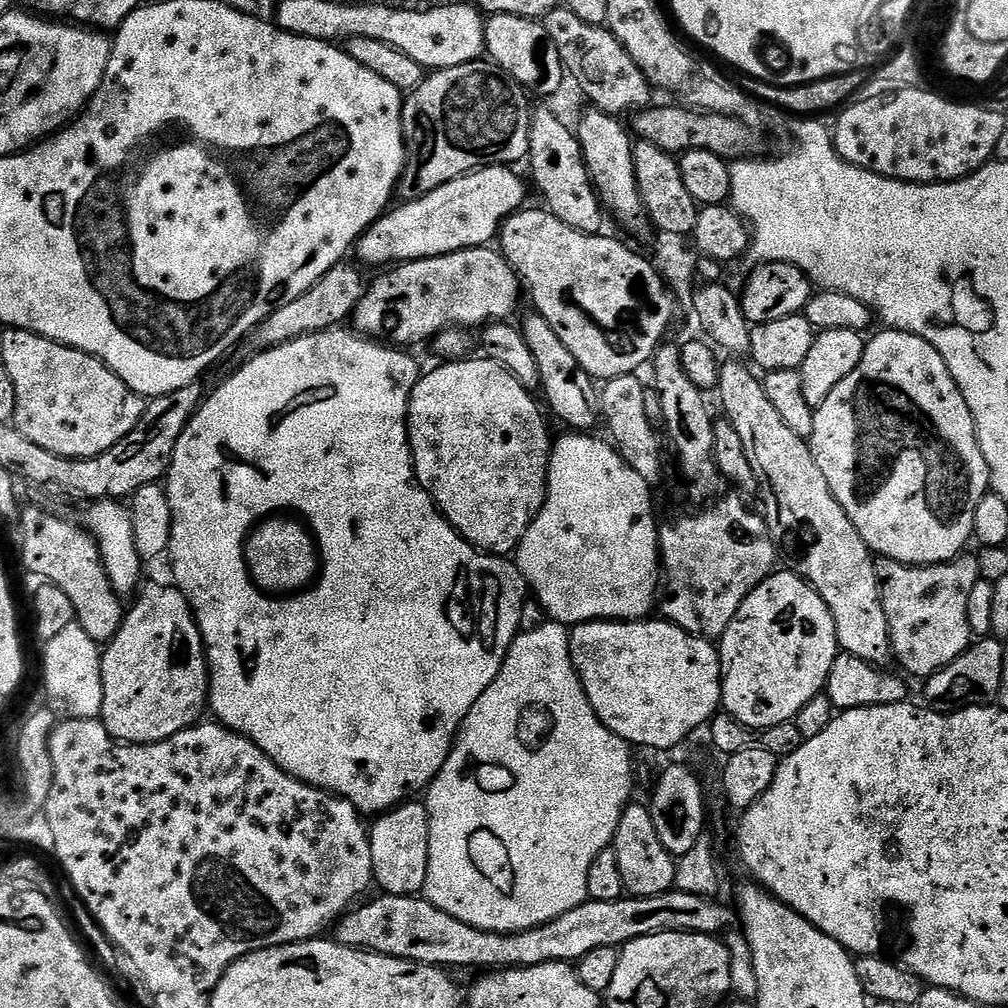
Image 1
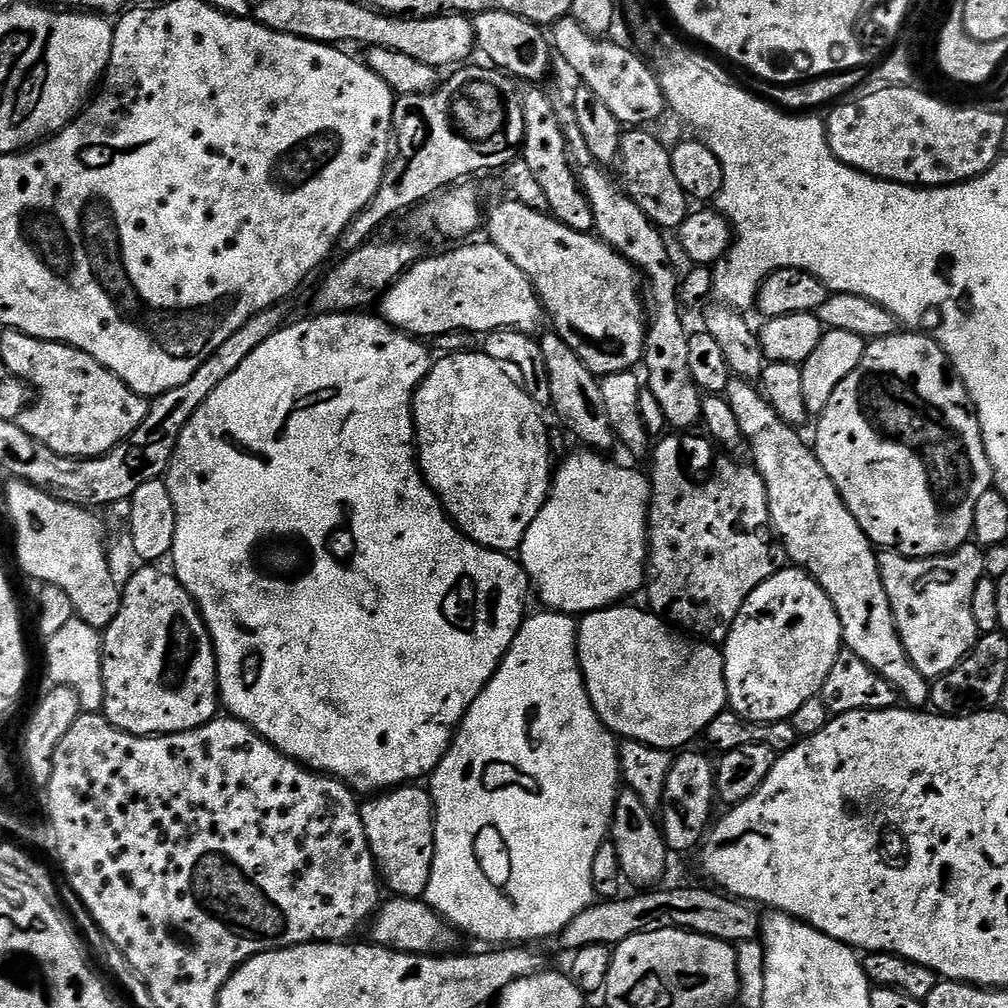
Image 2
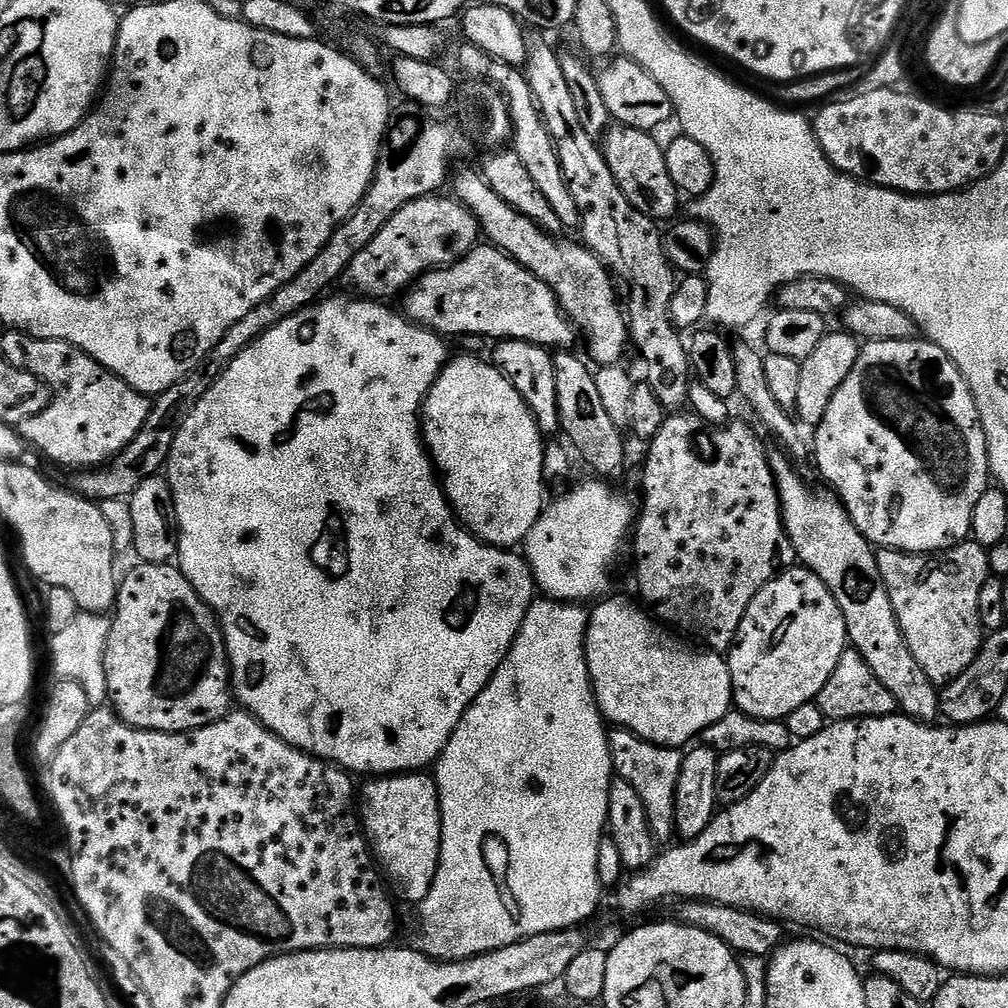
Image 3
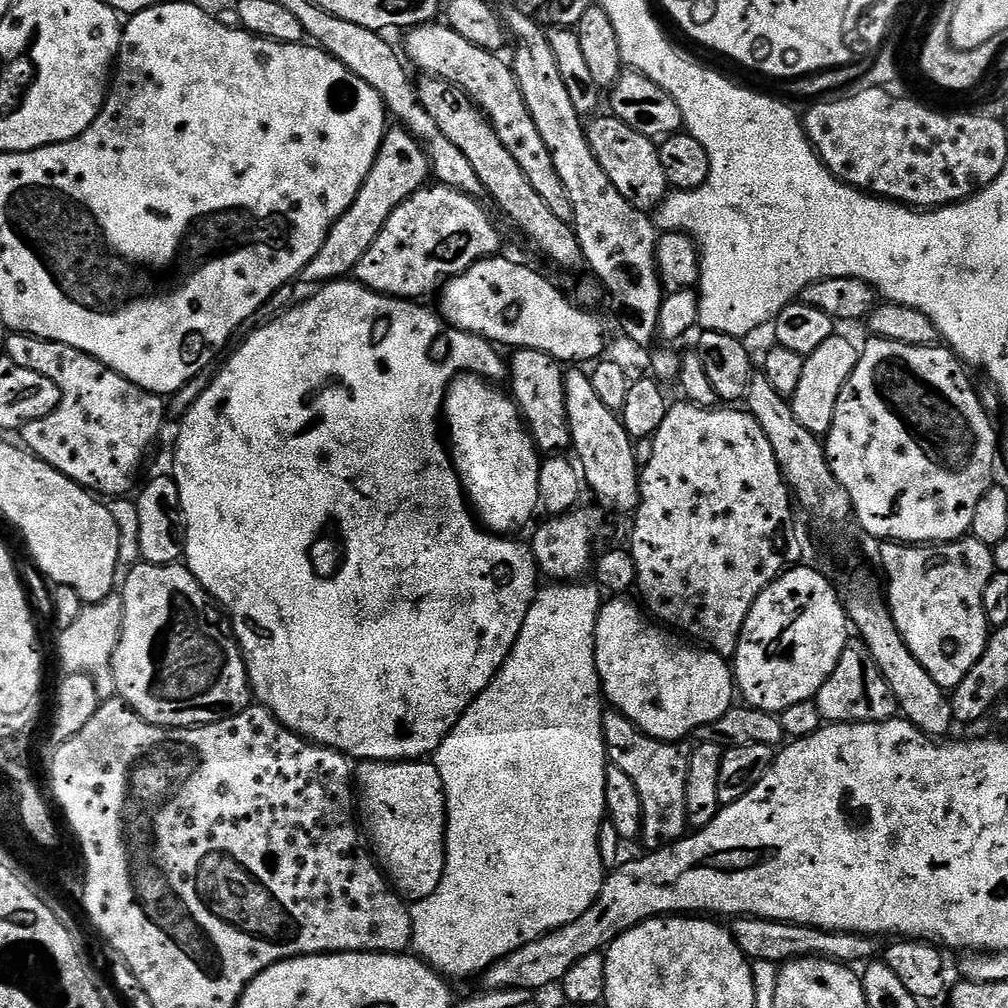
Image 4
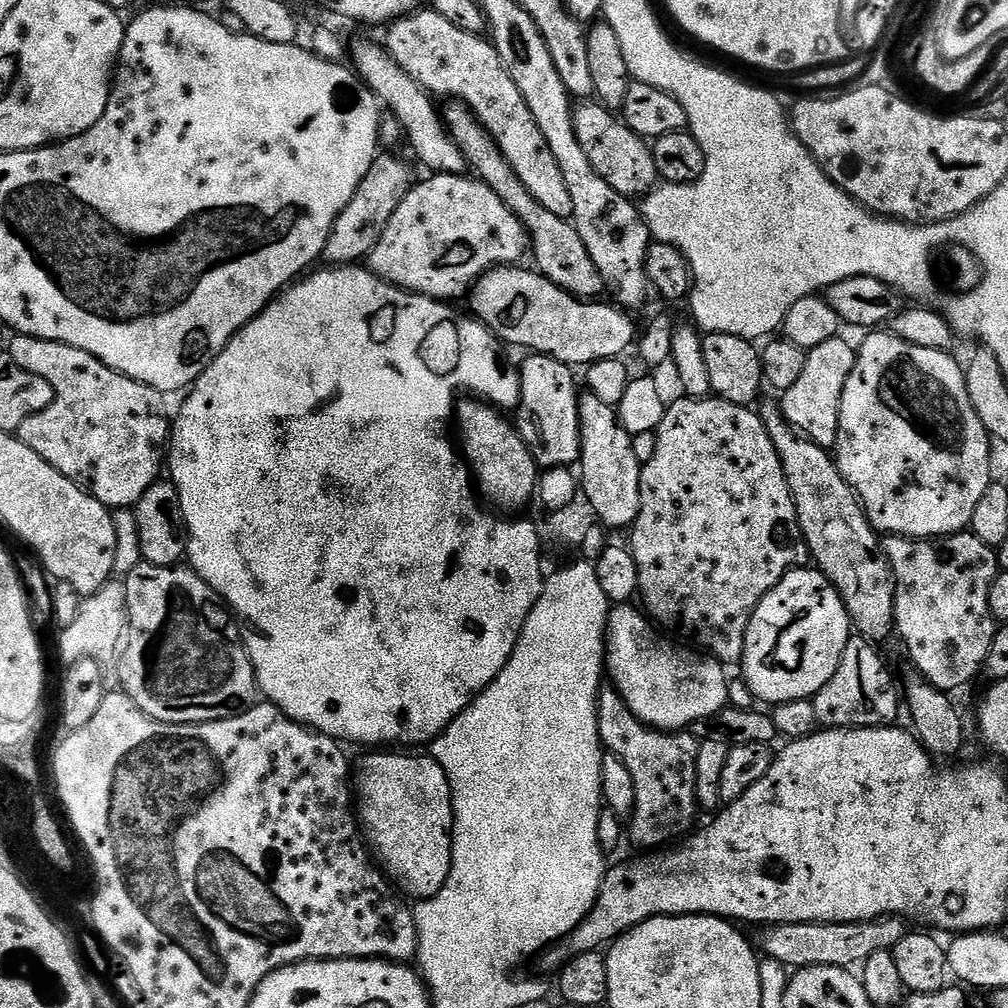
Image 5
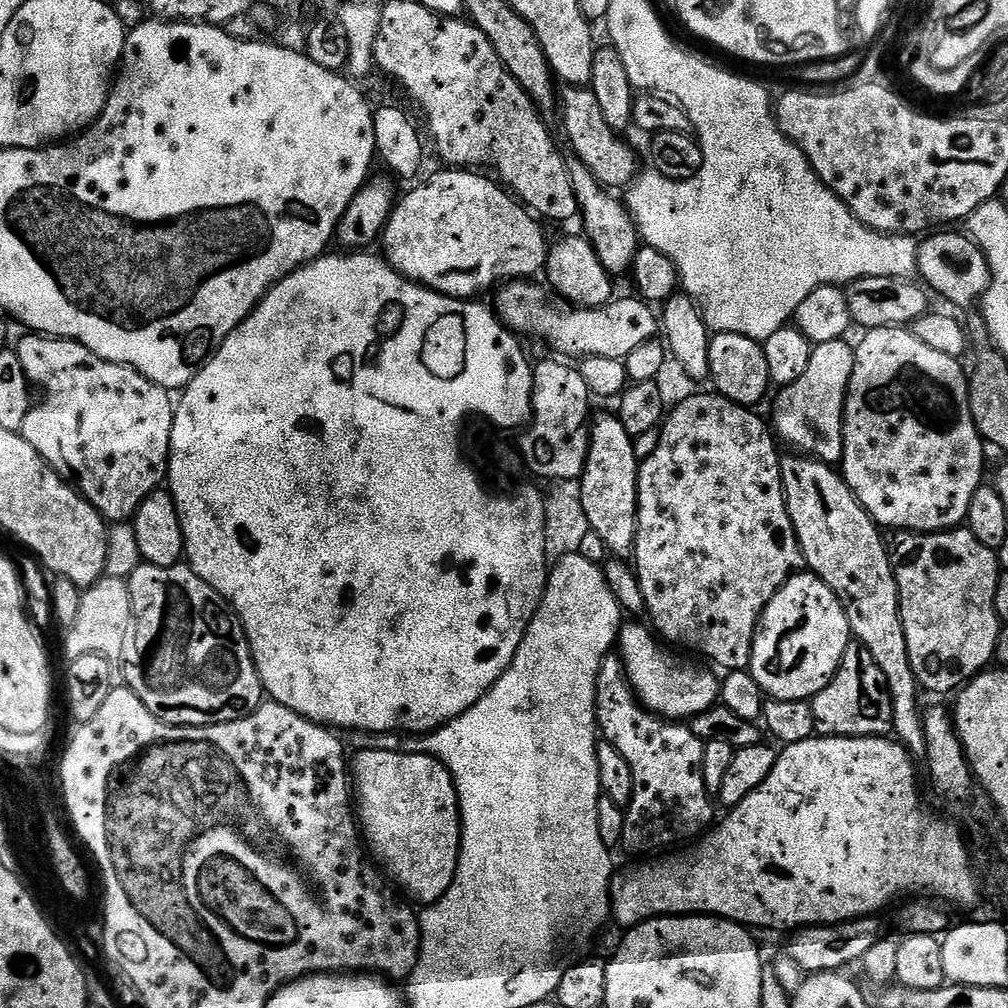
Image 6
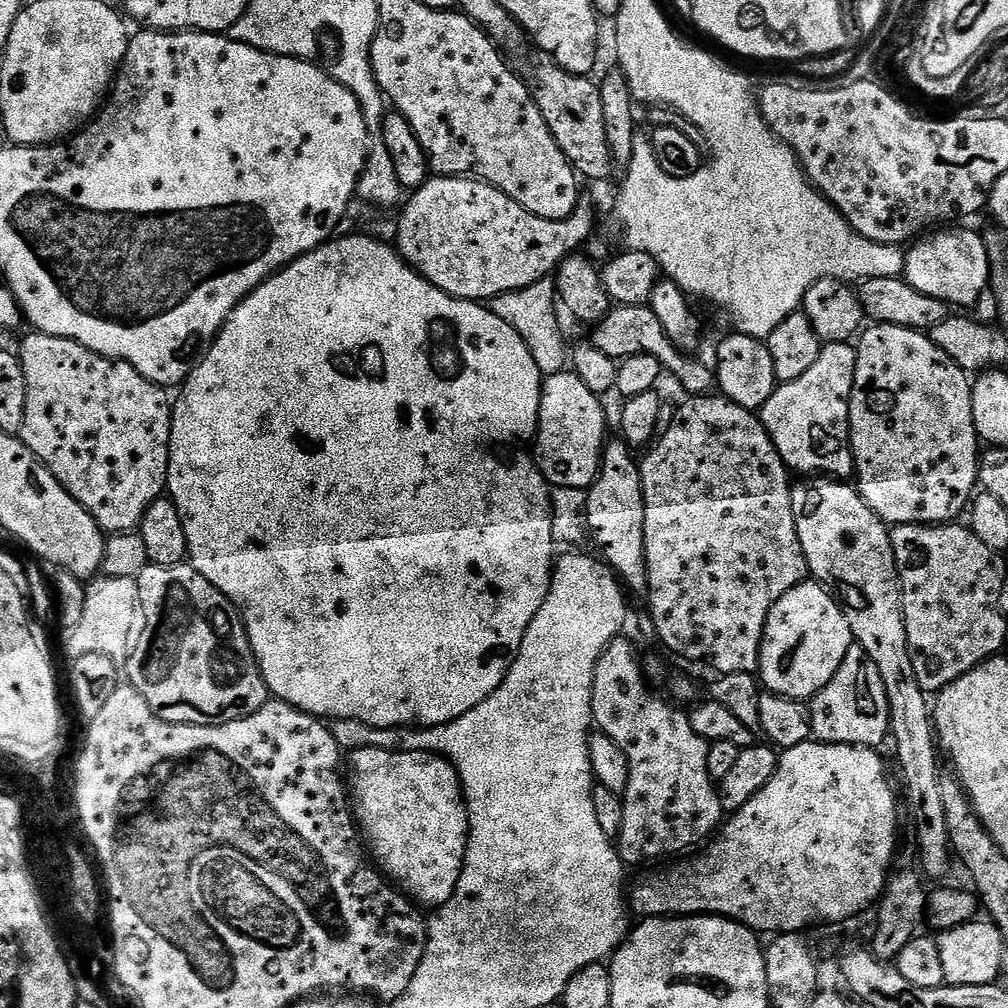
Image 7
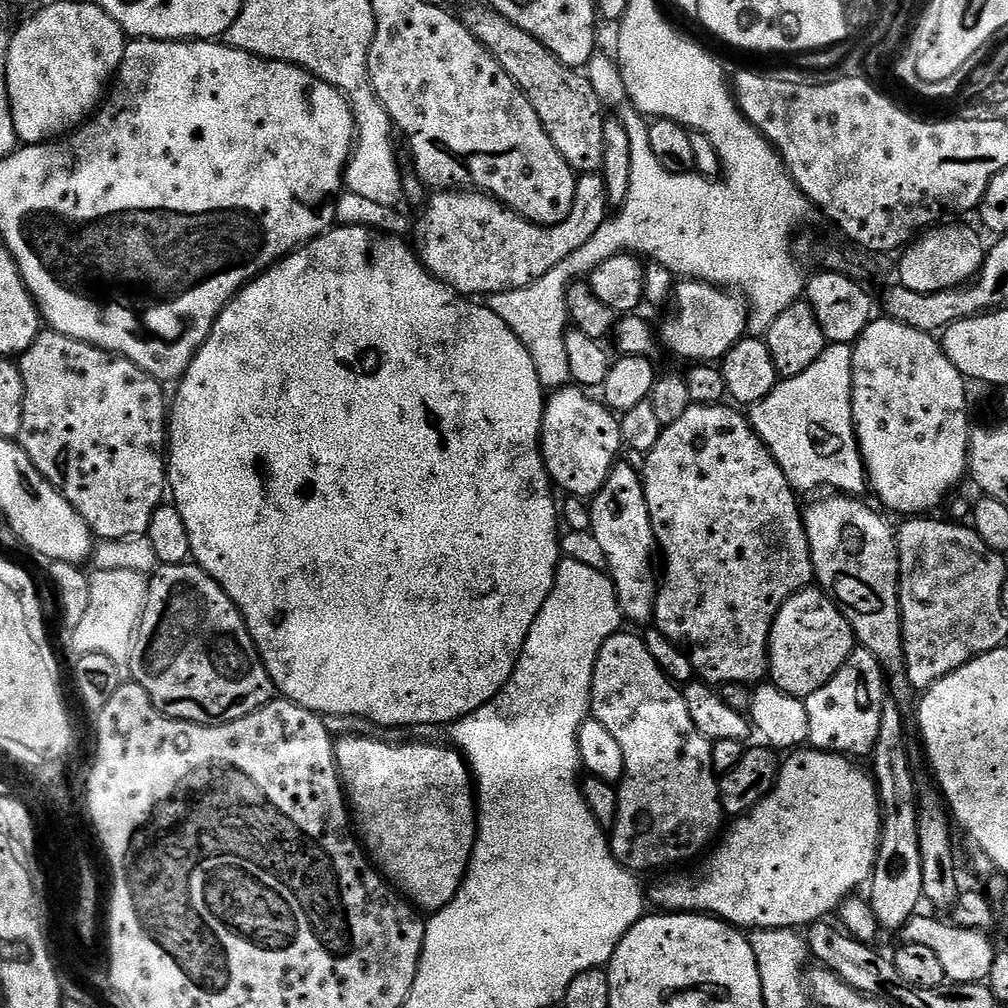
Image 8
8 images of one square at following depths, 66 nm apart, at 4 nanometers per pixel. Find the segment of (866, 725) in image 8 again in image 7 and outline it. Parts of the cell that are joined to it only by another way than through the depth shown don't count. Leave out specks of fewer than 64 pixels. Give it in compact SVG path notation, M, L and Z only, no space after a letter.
M858 646L848 651L834 678L830 678L823 690L812 697L810 711L812 734L821 744L849 744L879 749L880 743L889 739L886 686L882 686L882 674L878 674L878 666L874 666L870 654Z

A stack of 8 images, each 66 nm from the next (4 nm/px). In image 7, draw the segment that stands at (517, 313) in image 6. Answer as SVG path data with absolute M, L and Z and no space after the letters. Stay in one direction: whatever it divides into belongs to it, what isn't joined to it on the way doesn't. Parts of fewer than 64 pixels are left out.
M616 306L609 311L608 315L595 325L594 343L602 354L611 356L617 362L624 361L629 356L649 355L656 358L661 364L663 371L669 376L672 375L682 387L688 391L689 397L706 396L714 388L714 372L700 360L695 360L695 355L678 350L674 342L662 330L662 322L658 314L650 306Z

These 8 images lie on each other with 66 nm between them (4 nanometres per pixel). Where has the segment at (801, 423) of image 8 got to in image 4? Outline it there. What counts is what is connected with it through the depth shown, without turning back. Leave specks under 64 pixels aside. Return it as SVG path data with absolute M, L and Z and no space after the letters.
M840 334L826 338L826 342L818 346L818 350L806 357L802 366L802 378L798 381L798 390L794 390L790 403L794 410L794 418L798 418L798 422L802 422L806 430L810 430L810 434L827 437L832 428L834 406L838 406L838 394L842 394L842 386L846 386L859 357L857 345L852 345Z

